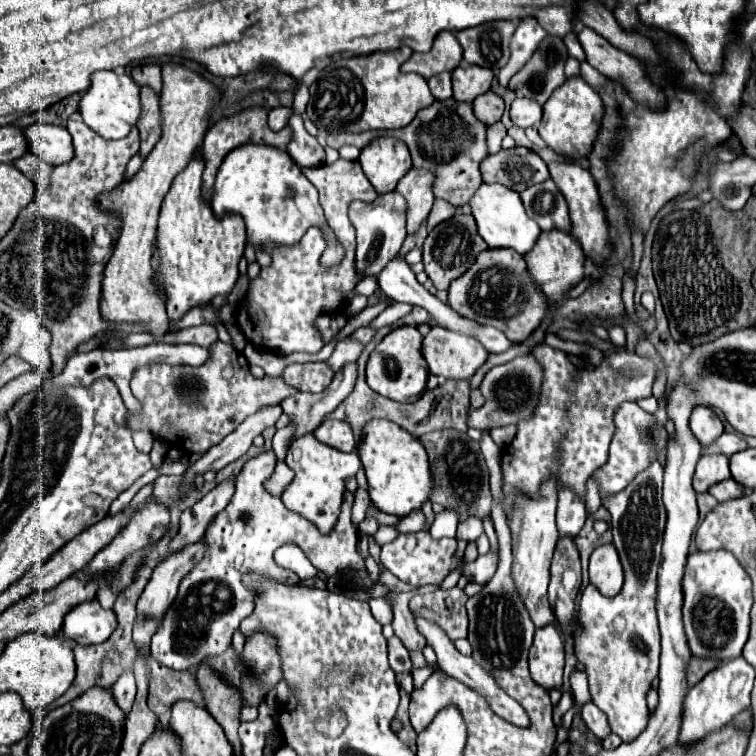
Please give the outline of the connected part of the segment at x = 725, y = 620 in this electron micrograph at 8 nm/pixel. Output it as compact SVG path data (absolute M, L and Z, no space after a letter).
M696 551L688 555L682 579L684 631L696 657L728 661L742 655L750 631L752 581L730 551Z

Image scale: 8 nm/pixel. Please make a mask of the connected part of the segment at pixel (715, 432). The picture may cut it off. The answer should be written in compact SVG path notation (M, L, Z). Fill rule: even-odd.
M696 407L690 415L690 429L702 445L710 445L722 431L722 421L710 407Z

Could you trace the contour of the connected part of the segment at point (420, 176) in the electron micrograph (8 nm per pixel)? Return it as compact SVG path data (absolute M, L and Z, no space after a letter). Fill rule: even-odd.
M412 167L396 187L408 201L408 233L416 233L432 209L434 177L436 175L432 175L432 171Z

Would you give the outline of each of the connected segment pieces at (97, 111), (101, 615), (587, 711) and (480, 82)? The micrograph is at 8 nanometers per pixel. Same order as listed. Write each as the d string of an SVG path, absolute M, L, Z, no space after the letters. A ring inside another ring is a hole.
M96 71L90 79L90 87L78 103L82 121L108 141L124 139L140 117L140 87L130 75L118 75L114 71Z
M94 599L90 603L76 605L62 625L62 633L80 645L96 645L106 641L116 629L116 613L102 609Z
M586 703L582 713L580 713L582 721L586 723L586 727L598 737L598 739L604 739L610 735L610 727L608 727L608 719L606 715L594 705L594 703Z
M458 65L452 71L452 87L454 97L464 103L472 103L478 95L486 93L490 89L490 83L494 79L494 73L486 67L476 65Z

